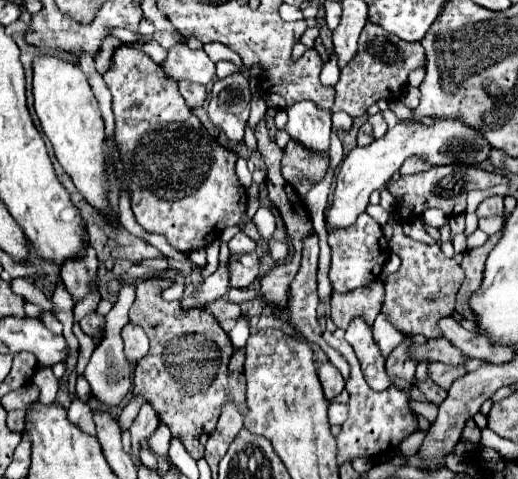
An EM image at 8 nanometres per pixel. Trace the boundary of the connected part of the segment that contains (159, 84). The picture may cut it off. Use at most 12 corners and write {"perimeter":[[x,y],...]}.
{"perimeter":[[133,46],[103,76],[137,222],[255,242],[237,154]]}

